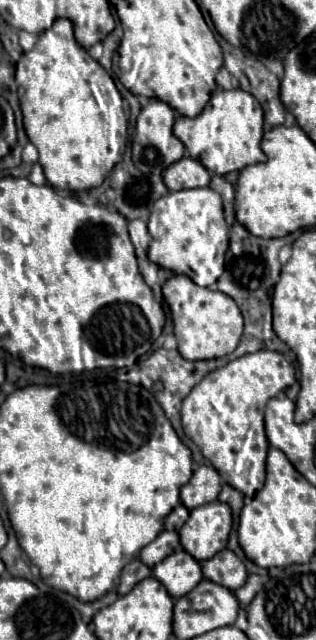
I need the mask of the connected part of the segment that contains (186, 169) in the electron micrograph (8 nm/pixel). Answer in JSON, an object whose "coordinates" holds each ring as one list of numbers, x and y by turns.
{"coordinates":[[182,157,180,161,172,163,164,171,164,183,170,191,192,189,192,187,208,187,210,173,198,159]]}

